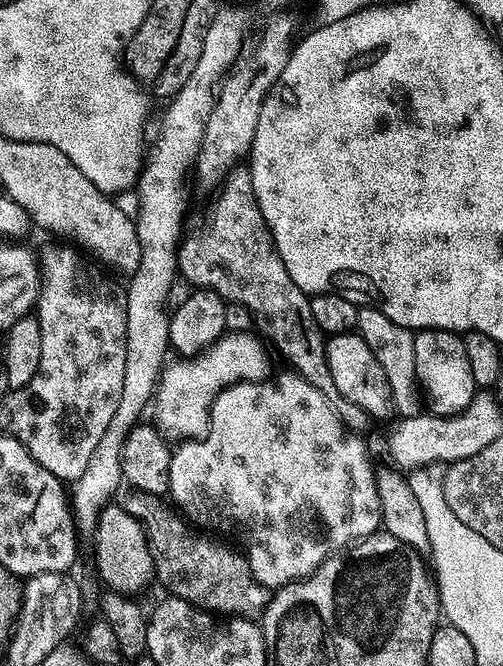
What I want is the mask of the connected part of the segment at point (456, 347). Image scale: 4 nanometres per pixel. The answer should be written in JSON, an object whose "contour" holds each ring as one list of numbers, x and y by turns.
{"contour":[[444,328,419,329,414,335,414,366,423,395,432,399,426,404,431,415,457,416,475,398,478,389,470,370,470,358,466,358,466,346,457,333]]}

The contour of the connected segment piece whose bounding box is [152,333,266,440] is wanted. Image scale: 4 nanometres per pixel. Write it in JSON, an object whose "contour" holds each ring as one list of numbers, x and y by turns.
{"contour":[[227,333,199,356,167,365,161,371,152,406,157,427,163,433,170,432,184,440,203,437,208,431,213,398,232,384,252,380,252,352,265,350,261,339,253,333]]}

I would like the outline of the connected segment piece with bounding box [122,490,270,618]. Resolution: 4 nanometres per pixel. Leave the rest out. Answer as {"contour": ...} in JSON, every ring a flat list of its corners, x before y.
{"contour":[[135,490,129,493,129,496,122,500,122,506,143,528,152,555,152,571,155,579,157,581,160,579,168,587,167,591,171,595,190,602,203,612,219,614,224,618,256,618,263,613,270,599,270,590,262,582,258,582,258,578,254,578,247,559,235,547,227,548,226,545,219,544,208,536,199,536,198,533,192,532,193,525,182,518,179,511,173,510,167,503,164,505,160,496]]}

